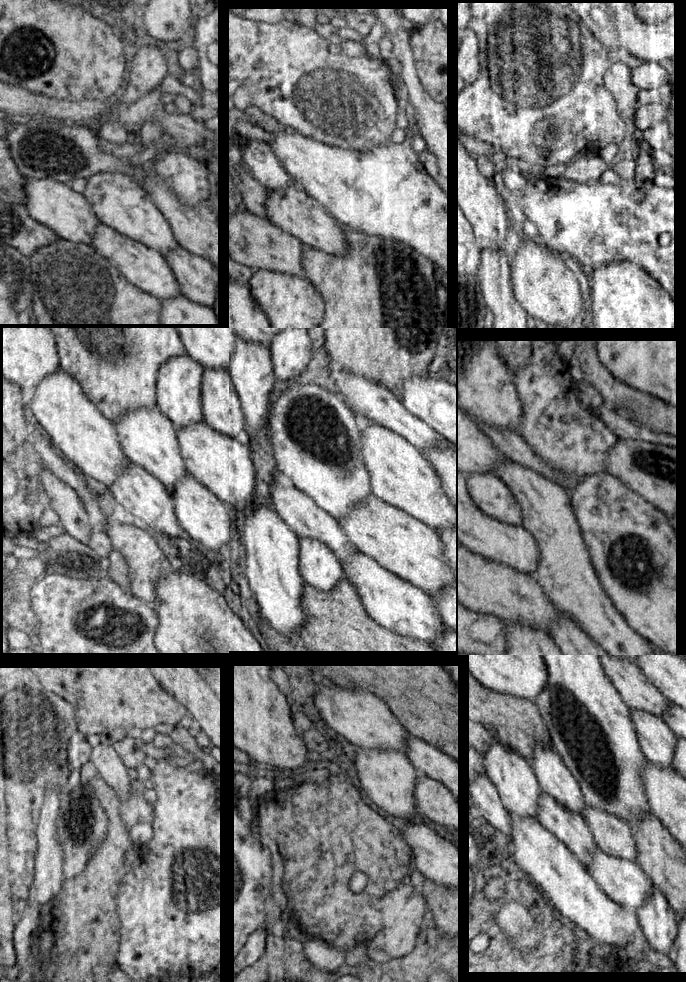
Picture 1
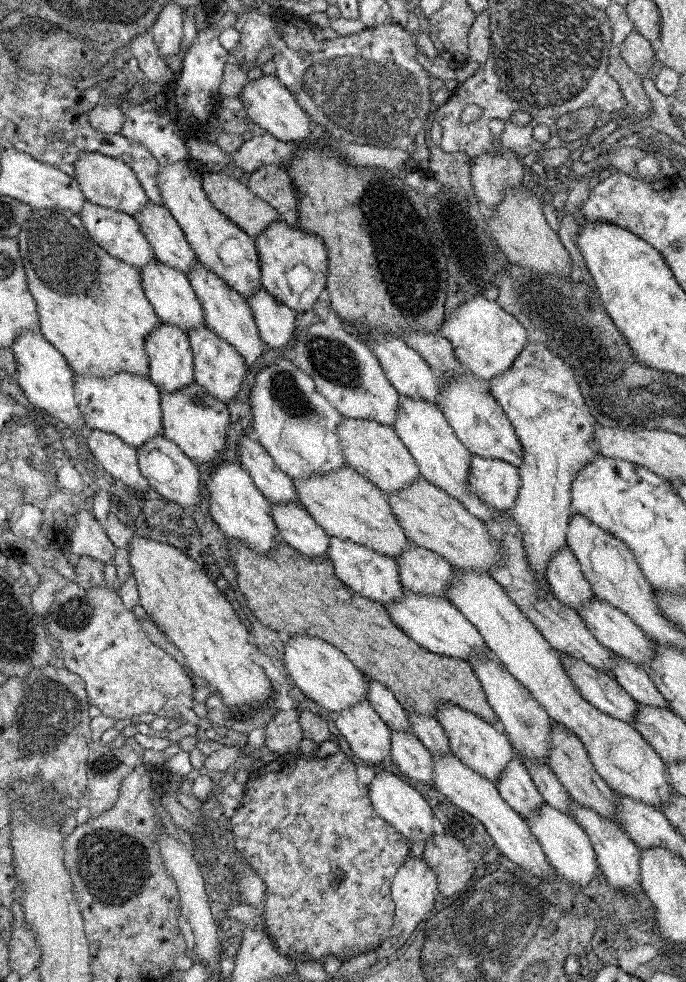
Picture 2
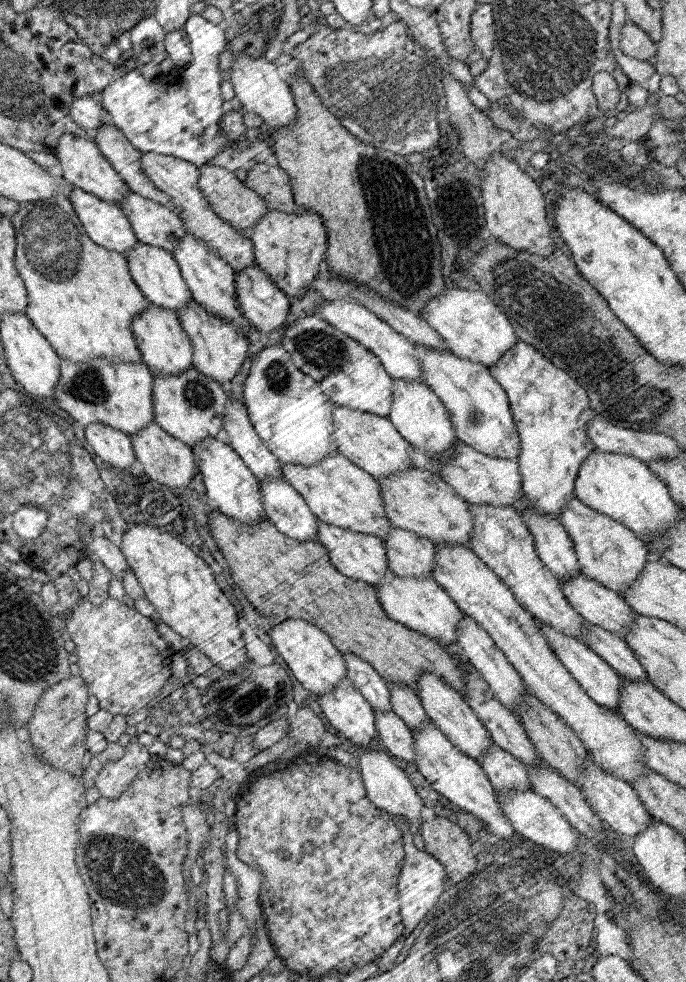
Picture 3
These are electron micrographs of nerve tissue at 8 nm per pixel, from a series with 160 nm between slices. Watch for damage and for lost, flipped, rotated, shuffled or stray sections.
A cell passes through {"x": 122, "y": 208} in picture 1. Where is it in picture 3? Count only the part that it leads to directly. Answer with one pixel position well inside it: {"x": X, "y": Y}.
{"x": 81, "y": 164}

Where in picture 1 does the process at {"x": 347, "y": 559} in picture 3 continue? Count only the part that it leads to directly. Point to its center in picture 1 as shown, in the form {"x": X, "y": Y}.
{"x": 395, "y": 604}

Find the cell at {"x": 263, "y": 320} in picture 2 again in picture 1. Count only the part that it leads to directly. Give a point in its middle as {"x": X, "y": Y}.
{"x": 291, "y": 350}

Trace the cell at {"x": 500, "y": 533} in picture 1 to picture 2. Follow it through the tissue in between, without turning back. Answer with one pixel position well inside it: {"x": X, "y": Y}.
{"x": 443, "y": 460}

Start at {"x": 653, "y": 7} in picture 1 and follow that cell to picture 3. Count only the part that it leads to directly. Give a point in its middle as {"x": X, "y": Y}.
{"x": 638, "y": 12}

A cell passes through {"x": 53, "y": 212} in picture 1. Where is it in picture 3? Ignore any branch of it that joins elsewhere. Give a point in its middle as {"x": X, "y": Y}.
{"x": 13, "y": 175}

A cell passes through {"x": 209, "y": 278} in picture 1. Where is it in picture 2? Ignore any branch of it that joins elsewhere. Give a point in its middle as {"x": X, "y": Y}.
{"x": 170, "y": 241}

